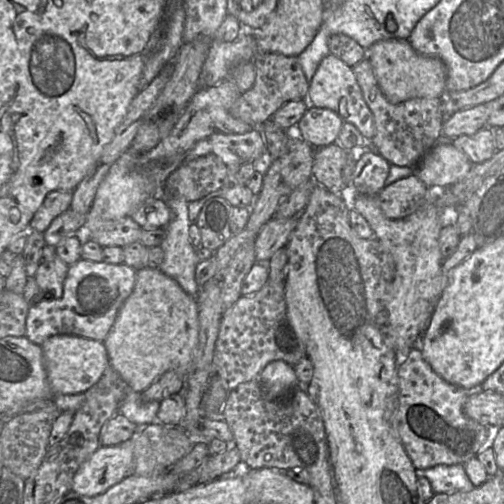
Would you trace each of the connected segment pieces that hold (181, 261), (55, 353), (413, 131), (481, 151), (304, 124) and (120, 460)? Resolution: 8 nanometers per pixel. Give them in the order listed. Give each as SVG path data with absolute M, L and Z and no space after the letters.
M172 197L164 200L172 212L172 218L165 227L165 238L160 247L164 260L159 269L173 278L189 295L196 296L200 289L195 279L196 265L200 261L189 239L188 202Z
M54 335L41 344L52 395L84 393L102 376L110 364L103 342L76 335Z
M364 58L352 70L361 88L366 104L374 117L375 134L369 143L390 164L415 167L442 135L446 117L442 111L442 98L413 98L393 104L382 93L368 58Z
M485 127L472 135L458 136L451 142L473 164L479 164L488 160L497 151L493 128L490 127Z
M307 100L307 110L294 131L297 137L316 149L336 143L343 123L336 112L314 107Z
M129 440L114 446L100 446L75 473L71 491L97 496L126 478L132 467L133 450Z

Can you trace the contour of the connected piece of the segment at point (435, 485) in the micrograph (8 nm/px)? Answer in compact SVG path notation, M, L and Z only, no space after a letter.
M440 464L420 473L429 479L435 494L470 492L475 488L462 464Z

